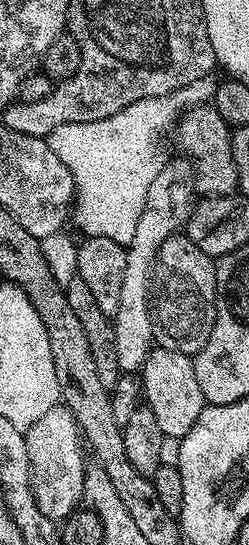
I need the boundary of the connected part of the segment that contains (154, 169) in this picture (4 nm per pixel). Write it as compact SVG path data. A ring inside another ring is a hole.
M215 73L202 76L202 80L194 80L194 84L186 84L166 98L147 98L130 104L122 112L114 116L106 116L106 120L94 120L82 124L66 124L60 126L46 141L48 147L62 160L72 174L76 185L74 195L74 222L81 230L84 238L106 236L106 240L114 240L125 248L134 240L134 231L138 229L138 220L142 216L142 208L146 205L146 192L150 183L166 164L164 158L164 137L170 130L175 131L181 114L194 106L211 103L216 94L218 78Z

